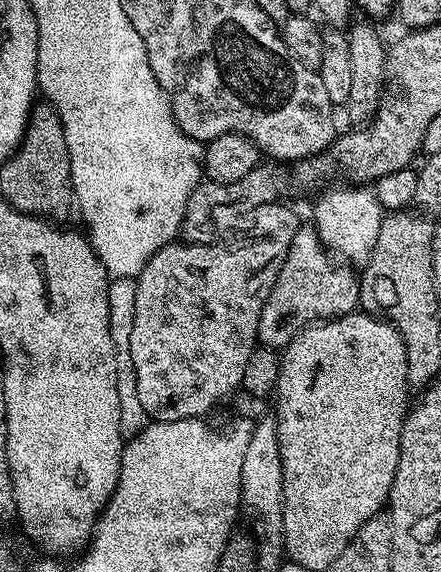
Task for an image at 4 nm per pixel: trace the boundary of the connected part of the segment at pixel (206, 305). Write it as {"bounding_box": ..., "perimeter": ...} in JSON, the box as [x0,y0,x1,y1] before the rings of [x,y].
{"bounding_box":[129,202,299,422],"perimeter":[[[285,202],[264,204],[254,212],[249,213],[246,226],[242,232],[226,235],[213,244],[191,244],[188,242],[174,242],[163,246],[150,258],[147,266],[135,278],[135,326],[129,331],[129,345],[131,346],[131,366],[135,370],[135,386],[139,394],[139,402],[143,402],[143,410],[150,421],[179,422],[180,420],[196,420],[208,417],[208,412],[216,404],[221,404],[233,391],[238,391],[243,382],[243,370],[247,366],[247,358],[251,358],[254,348],[258,347],[257,331],[259,330],[259,314],[271,294],[271,286],[275,286],[275,278],[279,278],[279,270],[283,266],[283,258],[287,258],[287,250],[291,250],[291,238],[295,238],[299,227],[297,216],[285,205]]]}

